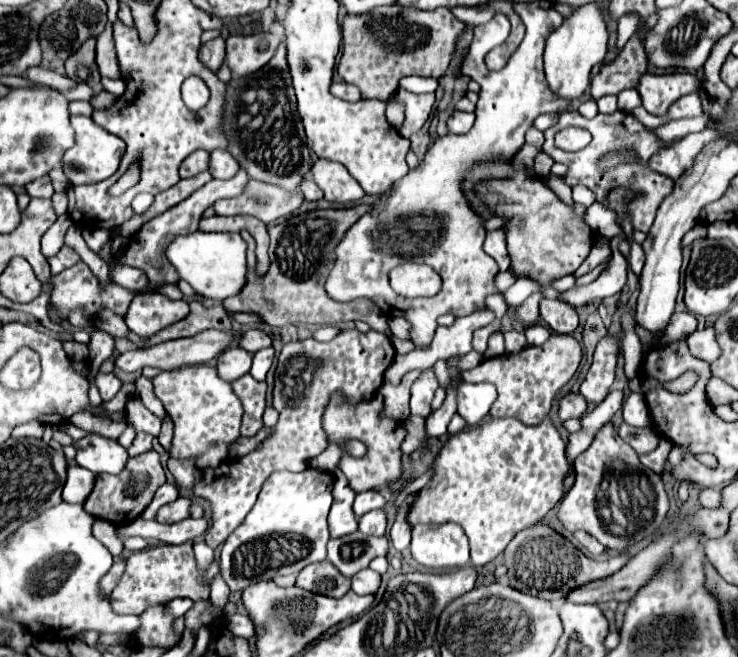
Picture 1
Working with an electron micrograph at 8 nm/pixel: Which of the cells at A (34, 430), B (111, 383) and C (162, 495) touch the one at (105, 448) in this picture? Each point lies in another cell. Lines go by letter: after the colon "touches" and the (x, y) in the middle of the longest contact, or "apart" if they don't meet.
A: apart
B: apart
C: apart

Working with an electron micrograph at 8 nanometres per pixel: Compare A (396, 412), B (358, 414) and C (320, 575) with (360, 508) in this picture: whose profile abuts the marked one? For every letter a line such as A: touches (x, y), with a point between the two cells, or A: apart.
A: apart
B: touches (366, 489)
C: apart

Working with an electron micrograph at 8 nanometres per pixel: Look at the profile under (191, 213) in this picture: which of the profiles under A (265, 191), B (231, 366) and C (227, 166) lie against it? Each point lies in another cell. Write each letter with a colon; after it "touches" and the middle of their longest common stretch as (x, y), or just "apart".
A: touches (232, 197)
B: apart
C: touches (227, 178)

